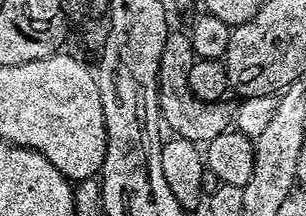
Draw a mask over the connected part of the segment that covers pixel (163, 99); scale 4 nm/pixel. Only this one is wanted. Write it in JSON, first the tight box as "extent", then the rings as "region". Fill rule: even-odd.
{"extent":[158,30,236,145],"region":[[[172,30],[168,32],[162,49],[161,61],[158,63],[158,101],[162,122],[172,130],[178,138],[193,140],[205,145],[213,137],[230,130],[234,124],[236,104],[229,99],[205,102],[194,97],[189,86],[189,70],[195,62],[192,41],[188,32]]]}

